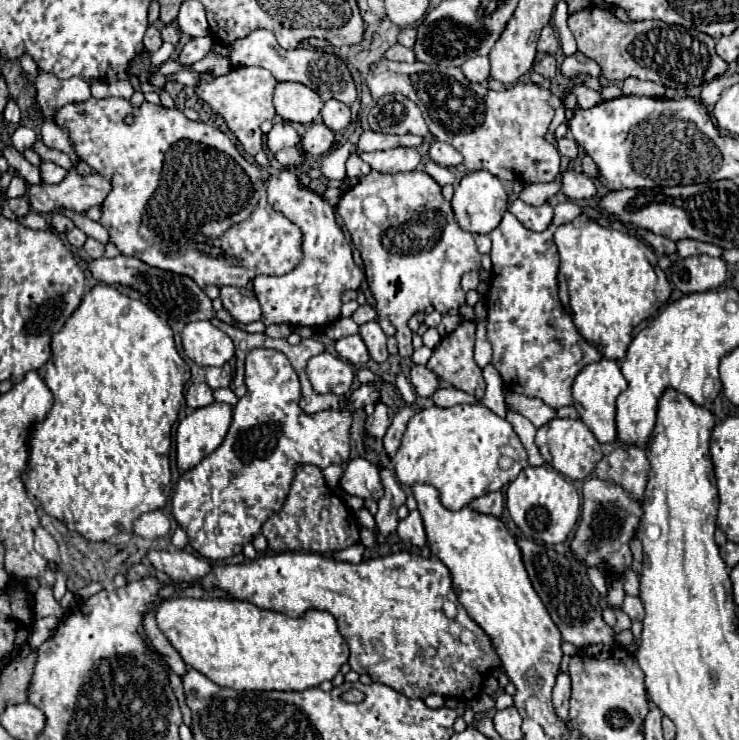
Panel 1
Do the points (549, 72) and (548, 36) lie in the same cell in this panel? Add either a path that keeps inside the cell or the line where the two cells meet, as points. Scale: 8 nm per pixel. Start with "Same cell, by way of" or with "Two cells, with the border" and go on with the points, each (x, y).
Two cells, with the border (537, 56), (545, 54), (554, 55)

